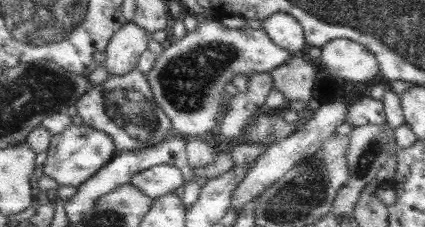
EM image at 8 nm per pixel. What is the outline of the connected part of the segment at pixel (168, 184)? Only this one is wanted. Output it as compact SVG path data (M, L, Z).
M161 164L143 170L133 176L131 184L141 189L145 196L155 200L167 194L173 193L175 189L184 185L182 175L175 166Z

